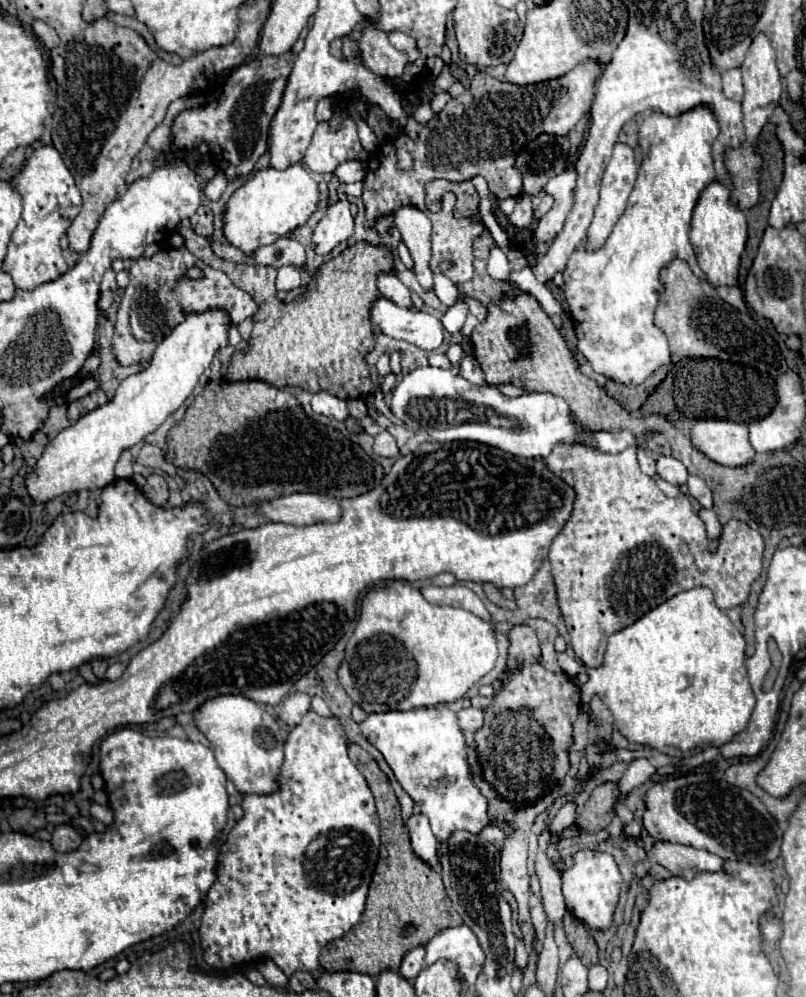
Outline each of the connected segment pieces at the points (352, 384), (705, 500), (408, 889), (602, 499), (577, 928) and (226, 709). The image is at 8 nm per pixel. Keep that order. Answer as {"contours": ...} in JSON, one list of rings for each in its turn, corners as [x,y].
{"contours":[[[[190,220],[178,224],[178,232],[186,240],[186,248],[198,256],[204,264],[222,270],[234,286],[252,294],[258,302],[258,312],[252,316],[254,328],[248,340],[248,348],[232,356],[224,380],[258,378],[276,388],[298,386],[308,392],[328,390],[330,394],[350,400],[368,398],[372,392],[372,380],[366,364],[366,354],[374,348],[374,328],[370,322],[370,308],[380,298],[376,288],[376,276],[380,272],[394,272],[394,258],[388,246],[374,246],[366,240],[354,242],[340,256],[324,262],[312,276],[306,290],[292,302],[280,302],[276,298],[275,278],[277,270],[272,266],[236,264],[218,258],[208,240],[194,234]]],[[[690,476],[688,478],[688,492],[692,498],[698,500],[698,504],[702,508],[712,508],[712,492],[710,488],[706,486],[706,482],[698,476]]],[[[350,744],[348,754],[356,768],[364,774],[370,790],[374,792],[382,824],[382,846],[360,924],[352,928],[344,938],[330,942],[322,950],[320,966],[328,972],[348,970],[376,978],[384,970],[396,972],[406,952],[424,946],[436,932],[444,928],[460,926],[462,920],[444,892],[444,884],[438,870],[414,854],[410,846],[408,828],[404,826],[400,816],[400,802],[386,774],[378,768],[376,760],[358,744]]],[[[558,444],[546,458],[546,466],[576,490],[572,516],[554,538],[548,558],[552,576],[556,578],[558,606],[570,634],[570,644],[586,668],[598,668],[602,664],[606,640],[612,632],[636,622],[644,616],[644,612],[660,606],[678,592],[706,586],[714,592],[714,600],[720,610],[744,604],[750,584],[762,570],[764,540],[760,532],[752,530],[744,522],[730,520],[722,532],[718,550],[710,552],[704,522],[692,512],[690,500],[682,494],[676,498],[664,496],[656,482],[640,472],[636,448],[626,448],[626,452],[620,454],[606,454],[578,444]]],[[[566,914],[564,932],[566,932],[568,942],[572,944],[574,952],[580,956],[580,960],[586,966],[594,966],[598,962],[598,944],[594,940],[594,936],[588,932],[588,928],[580,920],[576,920],[572,914]]],[[[240,694],[214,696],[196,708],[194,726],[212,742],[214,756],[226,778],[234,782],[242,794],[268,794],[278,788],[278,772],[284,760],[284,740],[276,718],[260,704]]]]}

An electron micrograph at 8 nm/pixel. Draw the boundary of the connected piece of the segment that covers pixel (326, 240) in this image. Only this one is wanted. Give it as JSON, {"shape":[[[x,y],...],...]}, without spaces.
{"shape":[[[338,200],[336,204],[328,206],[326,214],[314,228],[314,250],[320,256],[326,256],[332,252],[334,246],[348,240],[354,234],[354,218],[348,210],[348,202]]]}

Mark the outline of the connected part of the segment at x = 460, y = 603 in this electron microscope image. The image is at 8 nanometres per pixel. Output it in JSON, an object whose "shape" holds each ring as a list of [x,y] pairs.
{"shape":[[[454,584],[448,588],[440,588],[440,586],[426,586],[422,588],[422,596],[430,602],[430,604],[438,604],[438,606],[452,606],[452,608],[464,608],[470,610],[472,614],[480,616],[482,620],[494,622],[490,612],[486,610],[486,606],[482,604],[482,600],[466,586],[462,584]]]}

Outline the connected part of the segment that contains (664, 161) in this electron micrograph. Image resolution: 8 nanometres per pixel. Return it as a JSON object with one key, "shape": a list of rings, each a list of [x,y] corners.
{"shape":[[[698,106],[676,118],[670,118],[662,112],[648,116],[640,126],[640,146],[642,146],[644,158],[642,158],[640,174],[628,198],[624,214],[614,224],[614,230],[602,248],[592,250],[592,252],[584,248],[576,250],[570,256],[562,272],[564,276],[562,292],[566,296],[566,302],[574,320],[578,350],[592,364],[594,372],[604,374],[612,378],[614,382],[622,382],[624,386],[638,386],[660,366],[670,364],[668,338],[654,324],[654,310],[658,306],[660,292],[664,292],[664,284],[660,282],[660,270],[668,262],[680,258],[688,262],[688,266],[698,278],[706,278],[696,262],[688,234],[690,234],[692,210],[696,206],[700,192],[704,190],[704,186],[716,180],[710,148],[718,132],[720,132],[718,120],[704,106]]]}

